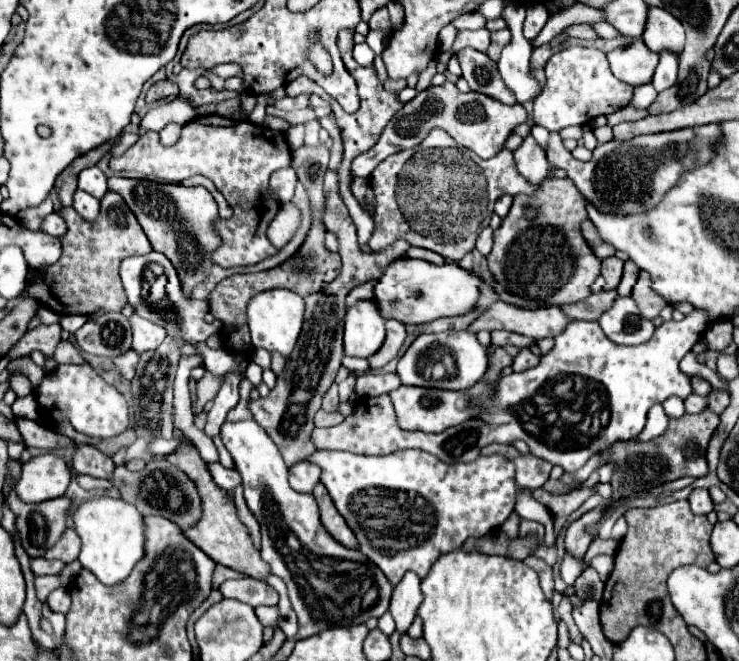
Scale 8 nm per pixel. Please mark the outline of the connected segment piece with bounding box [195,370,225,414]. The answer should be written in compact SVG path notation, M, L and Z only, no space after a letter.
M209 370L205 372L205 376L197 382L197 408L195 408L195 414L199 414L203 410L203 406L215 398L215 394L219 392L219 386L223 384L225 376L215 376L211 374Z

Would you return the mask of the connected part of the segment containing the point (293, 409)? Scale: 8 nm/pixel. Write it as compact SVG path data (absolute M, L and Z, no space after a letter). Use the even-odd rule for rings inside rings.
M327 170L325 178L325 226L329 232L335 232L339 238L339 254L343 258L343 268L339 278L335 282L327 284L323 292L311 294L305 298L305 322L299 336L299 342L295 350L291 352L291 358L287 360L285 374L281 372L277 376L277 386L271 390L267 398L259 398L255 402L249 402L249 410L253 412L253 418L257 424L261 424L271 440L277 444L277 448L283 454L283 460L287 466L295 466L297 462L303 462L307 456L315 452L315 446L311 442L311 430L313 430L313 416L321 408L321 398L329 390L329 386L335 382L337 370L341 368L343 352L343 316L345 316L345 296L351 288L367 282L377 280L385 268L405 258L405 252L409 250L409 244L399 240L391 248L383 252L363 252L357 246L355 238L355 226L347 207L339 196L339 174L335 170Z

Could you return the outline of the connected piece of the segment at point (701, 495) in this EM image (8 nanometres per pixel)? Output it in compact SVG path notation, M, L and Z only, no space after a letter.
M695 488L687 498L693 514L709 514L713 510L713 500L709 498L707 488Z

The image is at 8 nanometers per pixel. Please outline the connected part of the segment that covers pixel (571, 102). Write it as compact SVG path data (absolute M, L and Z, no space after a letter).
M573 46L553 54L545 66L547 84L543 86L541 96L535 98L533 122L545 126L549 132L561 132L571 124L587 124L601 114L611 114L629 104L633 90L623 86L611 70L607 56L597 48Z

